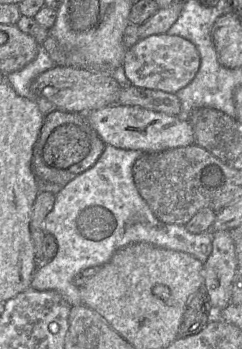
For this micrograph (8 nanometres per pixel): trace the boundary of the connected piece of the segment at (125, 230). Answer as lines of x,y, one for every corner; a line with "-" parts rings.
106,145
97,162
64,186
56,195
51,212
44,220
44,232
55,237
58,250
55,257
39,266
31,288
53,290
71,306
81,306
78,288
81,273
107,263
113,254
130,244
148,243
156,247
188,253
203,264
212,250
210,231
194,234
185,225
160,221
141,197
134,183
132,166
143,153

